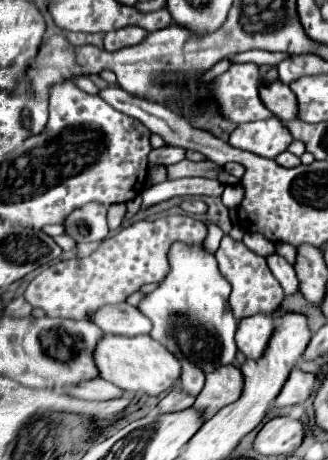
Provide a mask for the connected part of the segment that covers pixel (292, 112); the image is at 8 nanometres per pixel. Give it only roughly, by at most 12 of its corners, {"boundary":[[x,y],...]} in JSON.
{"boundary":[[281,81],[263,83],[259,97],[281,121],[297,119],[299,105]]}

